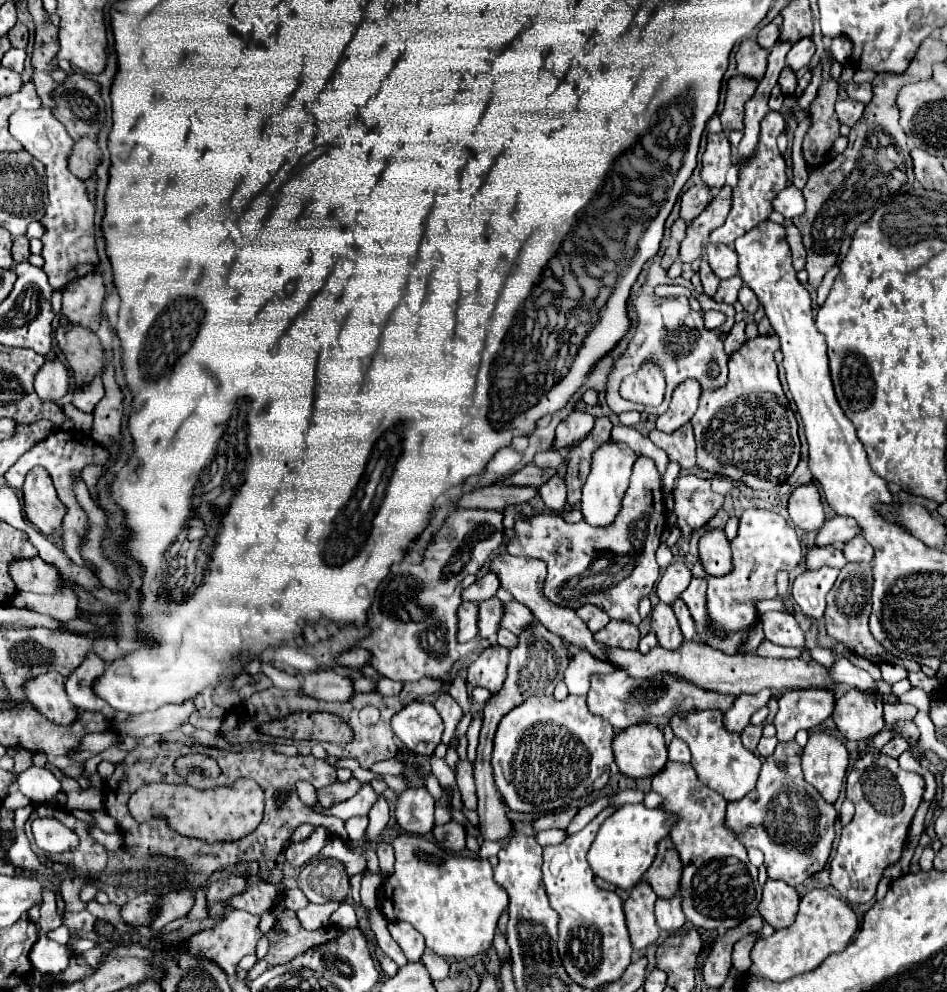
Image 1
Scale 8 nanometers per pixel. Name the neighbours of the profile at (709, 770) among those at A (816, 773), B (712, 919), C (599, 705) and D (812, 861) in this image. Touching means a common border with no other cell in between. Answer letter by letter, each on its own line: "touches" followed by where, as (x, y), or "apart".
A: apart
B: touches (706, 785)
C: touches (694, 711)
D: touches (752, 789)

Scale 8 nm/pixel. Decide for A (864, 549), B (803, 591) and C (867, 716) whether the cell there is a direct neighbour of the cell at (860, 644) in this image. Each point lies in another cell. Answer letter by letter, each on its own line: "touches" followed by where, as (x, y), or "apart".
A: touches (859, 561)
B: touches (826, 595)
C: apart

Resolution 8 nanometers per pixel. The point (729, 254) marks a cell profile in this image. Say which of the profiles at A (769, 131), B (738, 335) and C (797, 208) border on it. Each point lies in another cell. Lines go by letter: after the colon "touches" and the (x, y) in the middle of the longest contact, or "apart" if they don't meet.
A: touches (719, 243)
B: apart
C: apart

